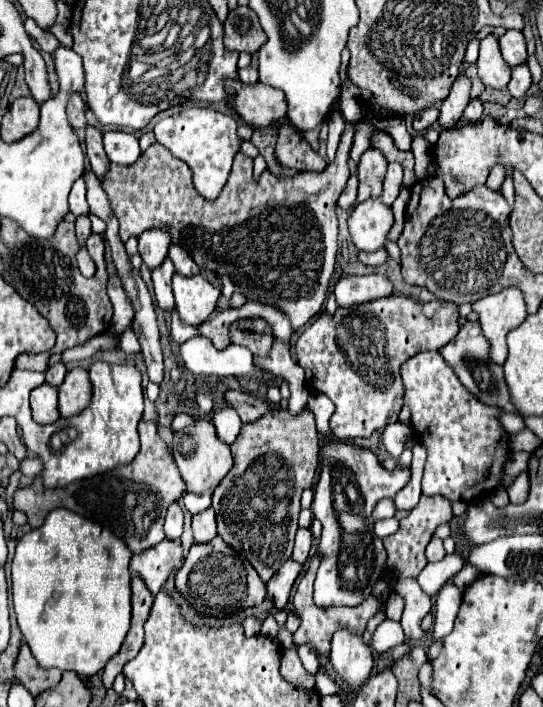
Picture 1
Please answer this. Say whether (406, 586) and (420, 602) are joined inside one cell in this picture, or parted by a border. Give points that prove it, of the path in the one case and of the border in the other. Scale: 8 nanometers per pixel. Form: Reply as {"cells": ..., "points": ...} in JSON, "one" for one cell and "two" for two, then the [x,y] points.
{"cells":"one","points":[[415,593]]}

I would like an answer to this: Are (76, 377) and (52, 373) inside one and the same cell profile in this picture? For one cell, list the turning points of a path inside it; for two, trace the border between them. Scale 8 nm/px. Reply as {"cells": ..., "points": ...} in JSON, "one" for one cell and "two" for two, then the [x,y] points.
{"cells":"two","points":[[57,387],[59,387],[63,383],[63,380],[67,375],[69,366]]}

